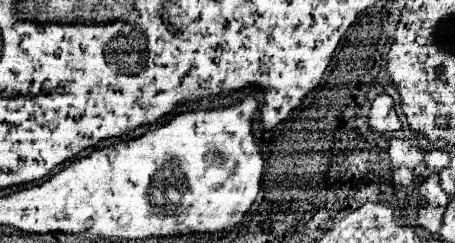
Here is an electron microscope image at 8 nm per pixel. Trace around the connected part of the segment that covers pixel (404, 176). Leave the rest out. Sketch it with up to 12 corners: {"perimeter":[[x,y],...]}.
{"perimeter":[[410,168],[394,170],[396,184],[410,186],[416,176]]}

